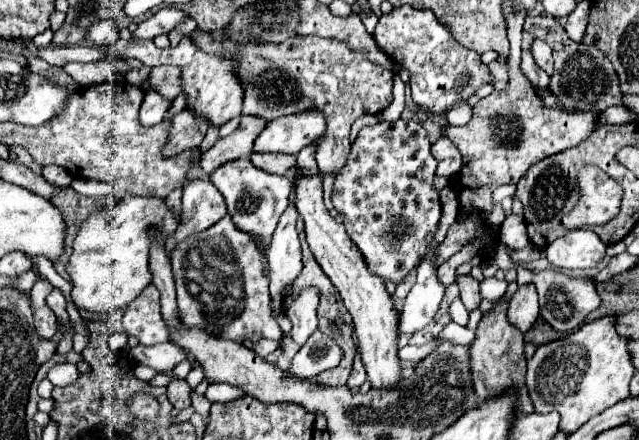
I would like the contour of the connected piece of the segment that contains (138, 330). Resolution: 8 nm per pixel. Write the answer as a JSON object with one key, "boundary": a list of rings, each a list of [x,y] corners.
{"boundary":[[[149,284],[137,300],[123,310],[123,328],[127,336],[135,336],[143,346],[155,346],[169,340],[169,330],[161,318],[159,292]]]}

